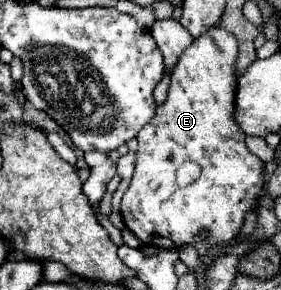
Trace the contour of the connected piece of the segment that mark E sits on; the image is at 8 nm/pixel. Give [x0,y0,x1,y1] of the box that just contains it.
[122,26,264,248]

